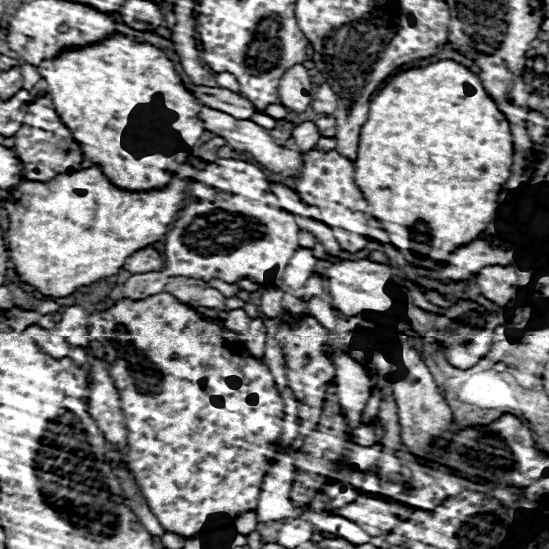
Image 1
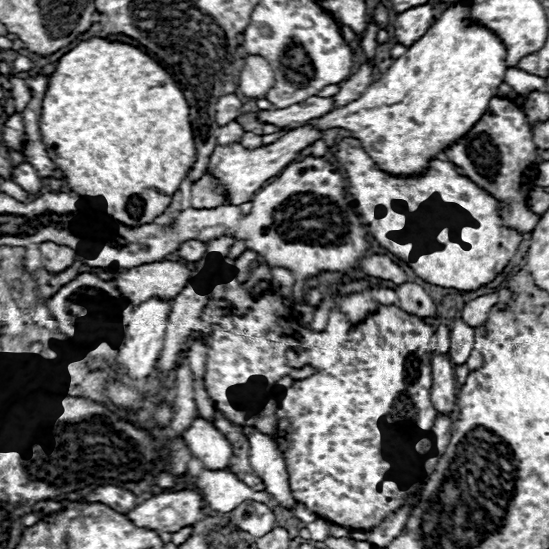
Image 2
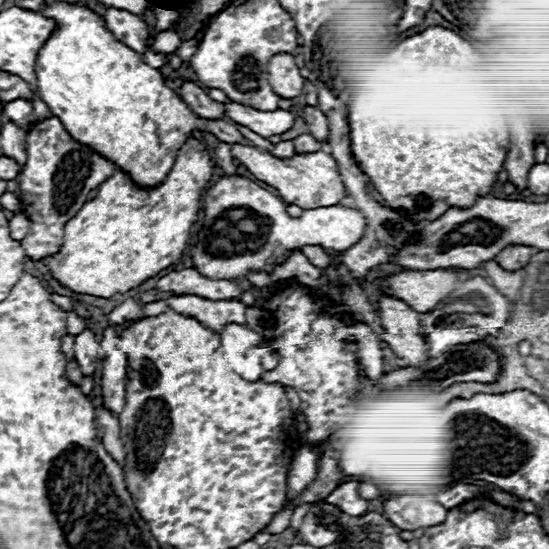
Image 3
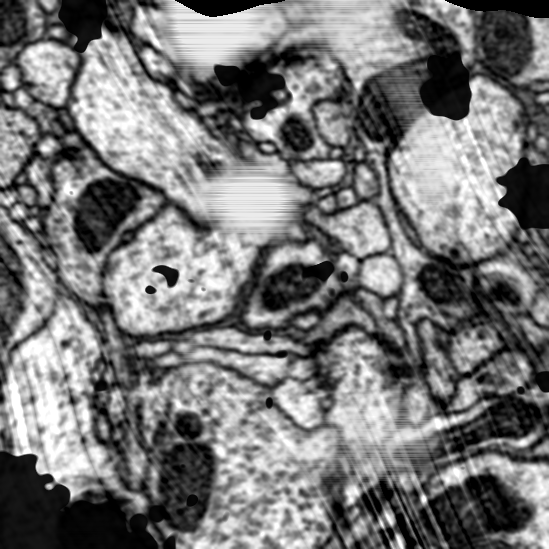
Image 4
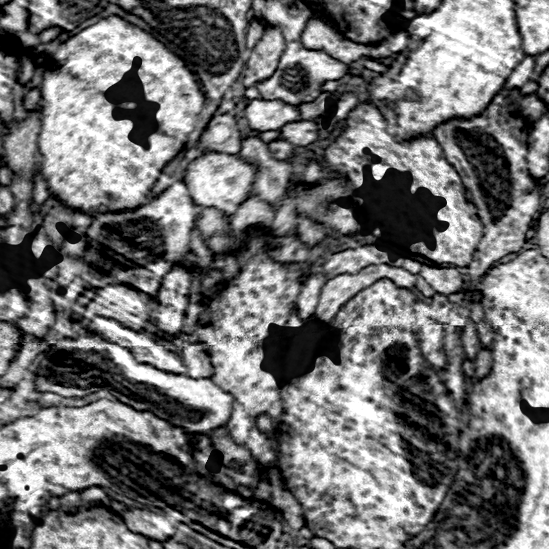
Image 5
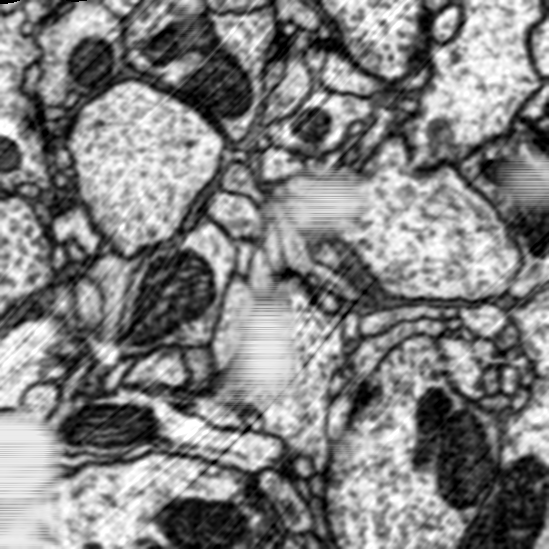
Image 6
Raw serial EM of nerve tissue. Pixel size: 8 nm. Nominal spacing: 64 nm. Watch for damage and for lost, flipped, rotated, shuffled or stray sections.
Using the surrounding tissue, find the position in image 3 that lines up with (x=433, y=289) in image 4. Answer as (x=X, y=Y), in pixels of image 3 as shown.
(x=392, y=235)

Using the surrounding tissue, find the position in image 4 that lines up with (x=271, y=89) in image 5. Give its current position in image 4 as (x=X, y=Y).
(x=323, y=148)

